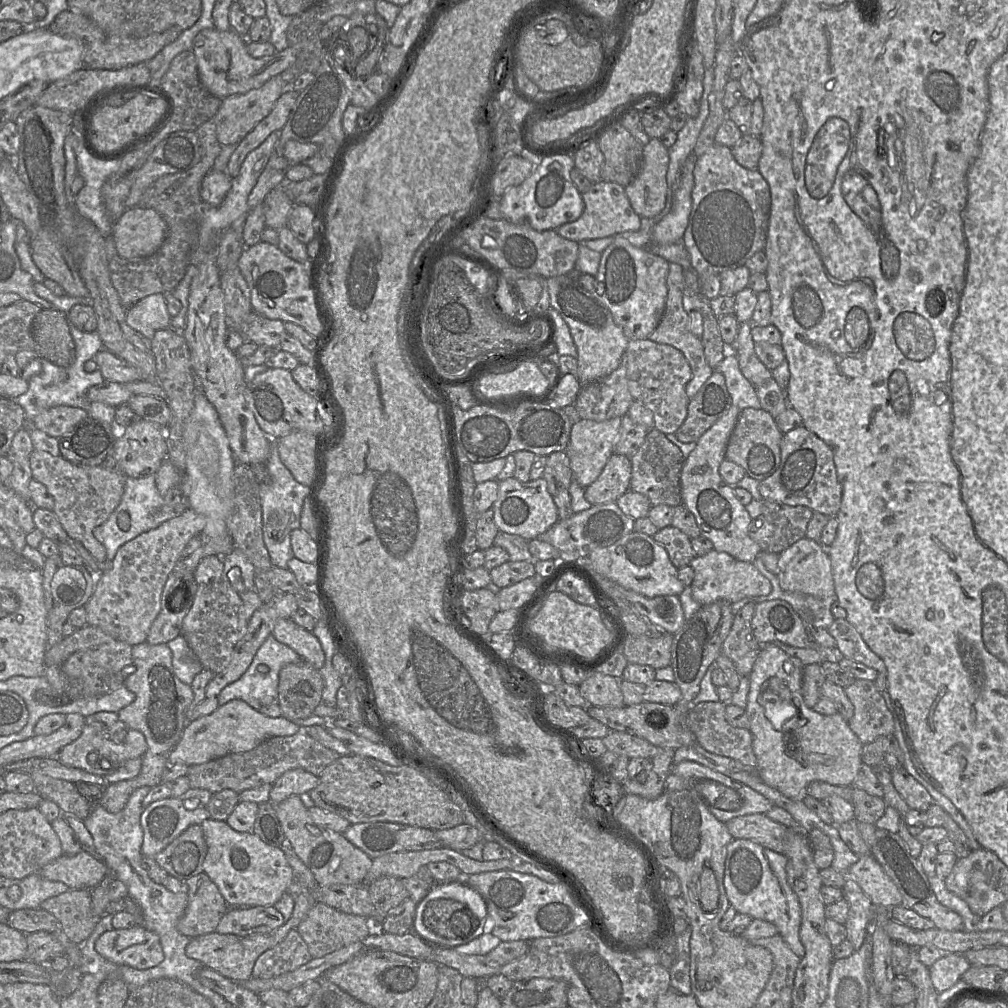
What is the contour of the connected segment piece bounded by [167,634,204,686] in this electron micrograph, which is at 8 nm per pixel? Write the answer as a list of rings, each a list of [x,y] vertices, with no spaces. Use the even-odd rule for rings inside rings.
[[[182,634],[167,642],[167,645],[172,651],[172,662],[175,674],[183,683],[191,686],[194,677],[204,667]]]

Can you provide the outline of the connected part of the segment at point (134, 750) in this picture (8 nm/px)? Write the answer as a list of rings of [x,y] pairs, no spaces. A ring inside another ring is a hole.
[[[97,712],[85,717],[85,724],[81,735],[72,743],[66,745],[60,750],[57,758],[61,763],[67,766],[79,768],[99,776],[108,776],[108,773],[114,773],[119,767],[129,759],[143,757],[147,751],[147,742],[145,736],[134,729],[129,729],[126,724],[120,720],[116,712]],[[120,730],[126,730],[124,742],[116,743],[113,736]],[[91,752],[97,752],[102,757],[101,765],[90,763],[88,755]]]

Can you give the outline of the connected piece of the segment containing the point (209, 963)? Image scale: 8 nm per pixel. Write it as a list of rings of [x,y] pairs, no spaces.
[[[303,891],[295,899],[291,918],[278,929],[265,934],[252,934],[248,936],[220,934],[217,931],[207,933],[191,938],[185,948],[185,953],[189,958],[200,961],[205,967],[211,968],[231,980],[242,983],[252,977],[253,966],[257,958],[266,950],[280,943],[290,930],[297,929],[315,902],[316,900],[309,891]]]

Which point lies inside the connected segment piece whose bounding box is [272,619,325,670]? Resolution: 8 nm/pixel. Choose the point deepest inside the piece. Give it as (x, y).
(305, 643)

